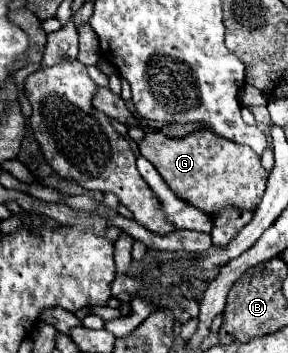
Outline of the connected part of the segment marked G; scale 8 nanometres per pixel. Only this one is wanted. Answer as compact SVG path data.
M201 129L195 131L187 137L167 137L163 133L147 133L145 139L139 143L141 155L145 159L149 159L155 169L159 171L159 175L163 177L163 181L169 185L169 189L183 201L191 203L193 207L201 209L207 215L219 215L221 209L225 207L237 207L237 209L247 209L253 211L257 207L257 201L261 201L263 191L265 191L265 179L267 179L267 171L261 165L261 157L257 153L253 153L253 149L249 149L247 145L237 145L225 137L219 137L217 133L211 133L209 129Z

